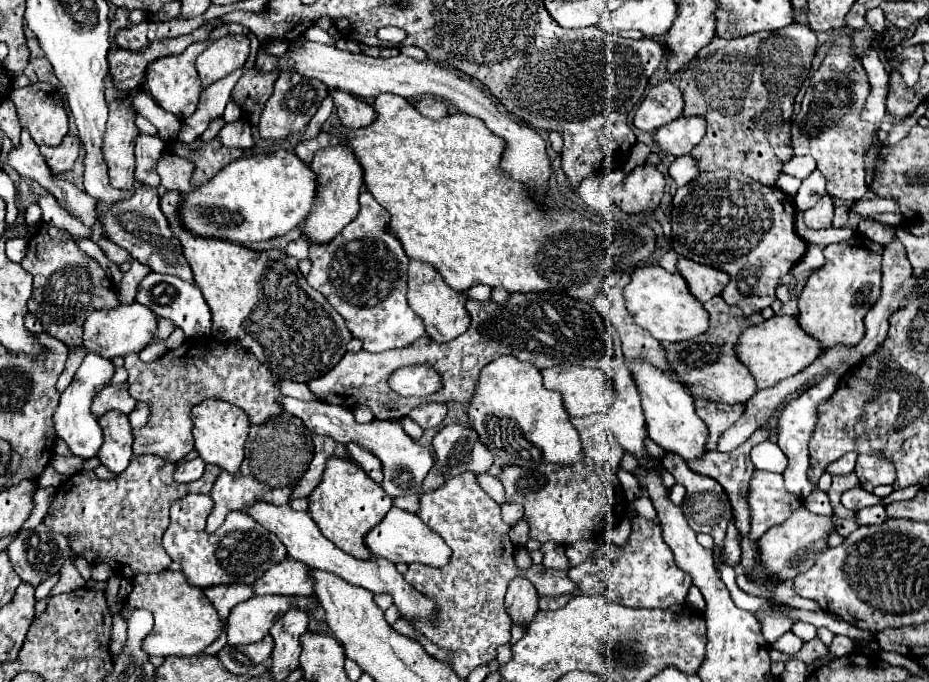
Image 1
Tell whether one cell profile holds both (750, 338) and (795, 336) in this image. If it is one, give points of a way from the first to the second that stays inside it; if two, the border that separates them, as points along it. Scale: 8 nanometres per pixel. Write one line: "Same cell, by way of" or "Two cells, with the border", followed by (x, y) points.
Same cell, by way of (794, 336)

